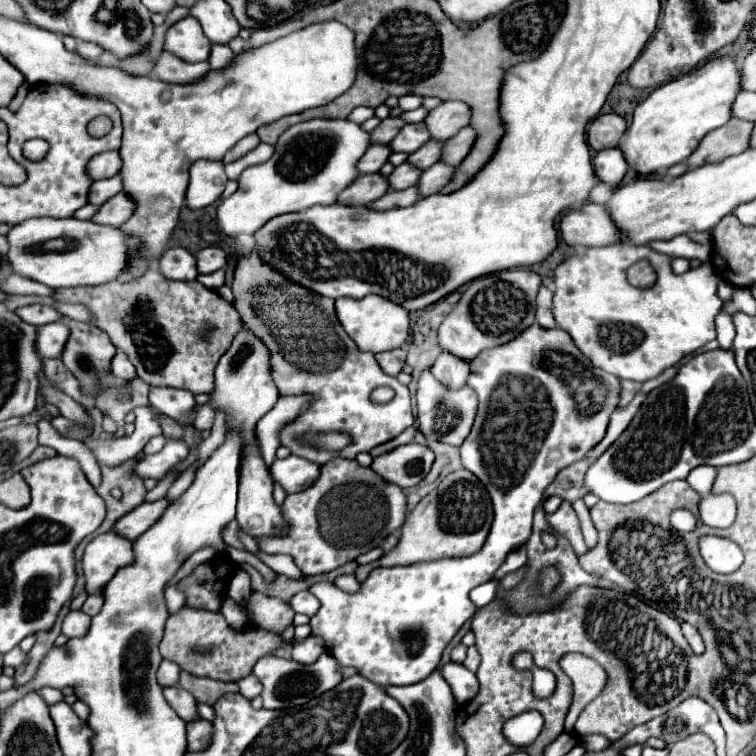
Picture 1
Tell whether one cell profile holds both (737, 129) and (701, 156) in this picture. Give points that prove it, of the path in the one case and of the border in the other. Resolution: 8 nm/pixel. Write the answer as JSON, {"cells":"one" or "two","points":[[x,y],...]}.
{"cells":"one","points":[[718,138]]}

